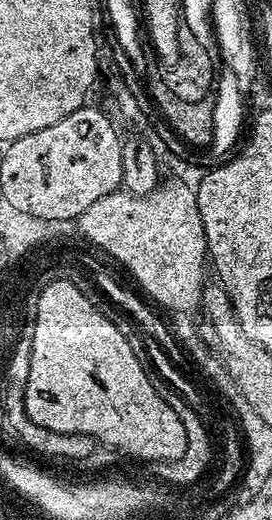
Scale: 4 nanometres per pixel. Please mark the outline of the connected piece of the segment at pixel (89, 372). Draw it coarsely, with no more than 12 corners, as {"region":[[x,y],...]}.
{"region":[[72,282],[36,306],[26,413],[138,460],[184,422]]}

